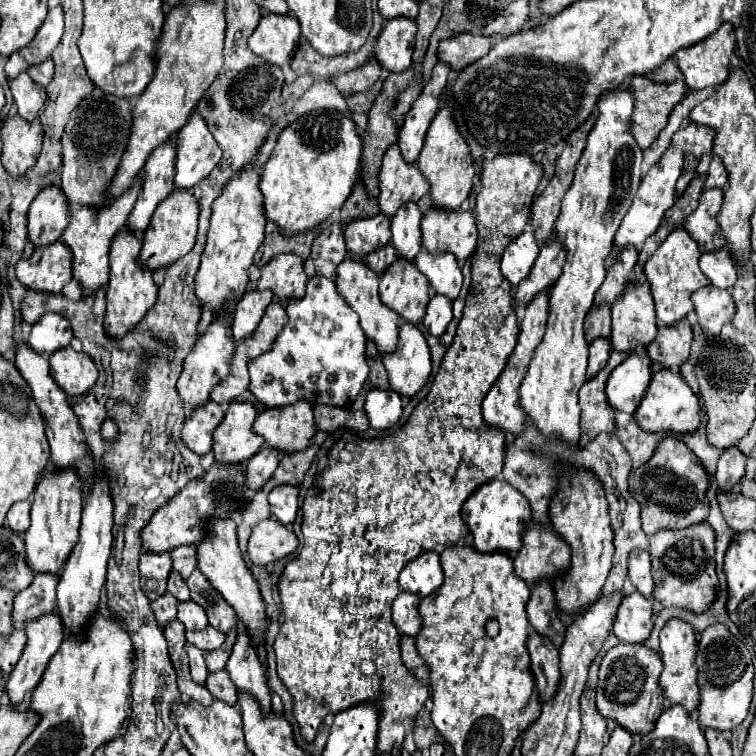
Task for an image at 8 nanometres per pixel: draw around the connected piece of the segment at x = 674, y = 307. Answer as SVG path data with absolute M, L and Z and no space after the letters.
M679 226L667 236L667 240L645 262L645 276L651 286L659 324L671 326L671 324L683 320L693 310L691 294L709 284L709 278L699 270L699 264L697 264L699 256L701 256L701 252L697 248L697 242L689 236L689 232L683 226Z

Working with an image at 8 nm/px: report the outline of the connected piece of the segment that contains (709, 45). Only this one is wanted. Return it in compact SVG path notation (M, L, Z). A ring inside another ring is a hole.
M721 24L719 32L713 32L705 40L681 48L675 56L679 70L685 76L689 90L703 90L707 86L719 86L725 82L731 54L735 48L735 32L731 24Z

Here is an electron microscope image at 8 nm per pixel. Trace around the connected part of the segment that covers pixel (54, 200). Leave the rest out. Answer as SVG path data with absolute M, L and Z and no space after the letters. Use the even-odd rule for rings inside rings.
M47 186L31 202L27 212L27 236L35 248L53 244L69 224L69 206L61 188Z

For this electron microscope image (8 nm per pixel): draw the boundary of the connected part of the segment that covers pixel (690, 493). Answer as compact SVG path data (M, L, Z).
M663 438L651 460L629 474L629 492L641 506L641 524L647 536L659 530L681 530L693 524L701 524L709 516L707 500L709 476L699 464L697 456L677 438Z

